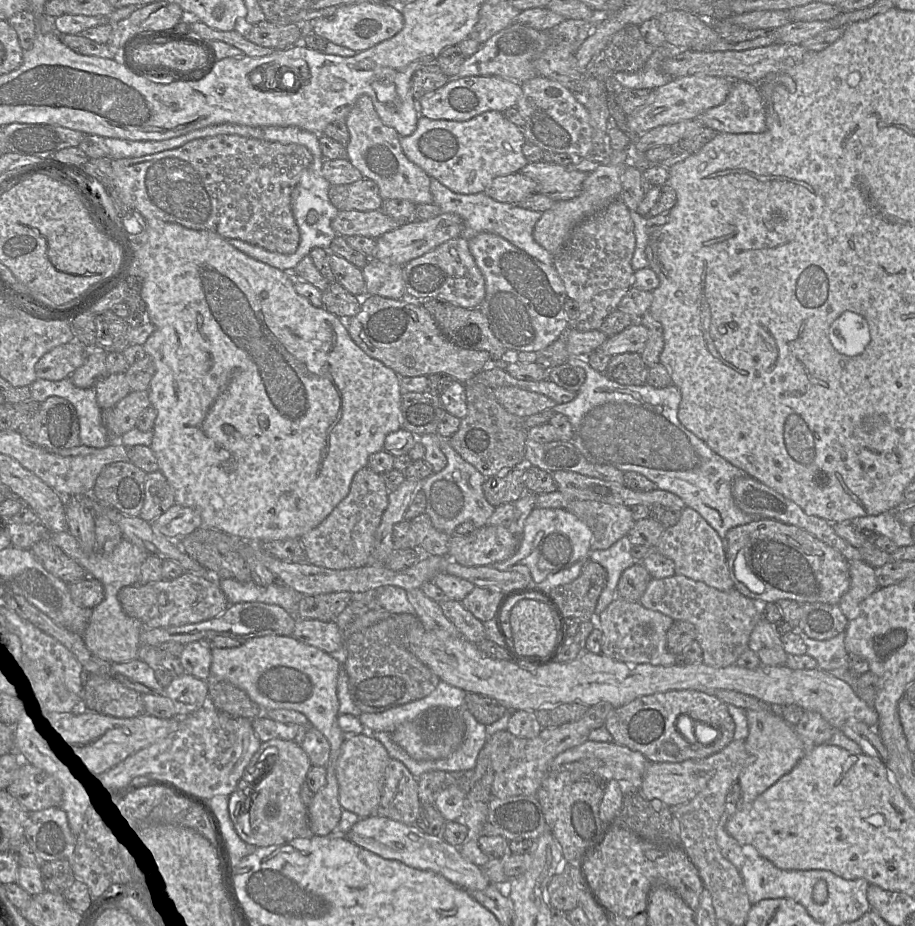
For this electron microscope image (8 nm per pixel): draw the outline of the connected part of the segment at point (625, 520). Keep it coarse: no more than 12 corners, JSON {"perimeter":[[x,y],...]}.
{"perimeter":[[571,500],[568,511],[592,531],[591,550],[628,536],[631,507]]}

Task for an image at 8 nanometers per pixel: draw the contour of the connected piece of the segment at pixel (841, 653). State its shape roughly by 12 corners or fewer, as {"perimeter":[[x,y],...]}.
{"perimeter":[[846,631],[828,640],[799,633],[824,672],[848,669]]}

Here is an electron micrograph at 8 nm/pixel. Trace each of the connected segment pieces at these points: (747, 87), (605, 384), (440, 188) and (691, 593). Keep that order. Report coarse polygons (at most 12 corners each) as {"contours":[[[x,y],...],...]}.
{"contours":[[[733,82],[723,103],[700,115],[719,133],[761,133],[758,87]],[[586,379],[568,418],[587,461],[646,476],[722,539],[767,519],[736,505],[747,474],[680,423],[675,385]],[[430,180],[433,203],[463,220],[460,237],[494,233],[542,263],[533,237],[543,212]],[[683,575],[639,603],[697,630],[703,663],[736,665],[767,602]]]}

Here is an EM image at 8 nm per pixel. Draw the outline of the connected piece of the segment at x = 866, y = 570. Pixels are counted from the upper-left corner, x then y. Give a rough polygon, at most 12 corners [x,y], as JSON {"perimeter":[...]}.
{"perimeter":[[849,561],[851,584],[839,607],[849,620],[878,590],[875,569]]}

